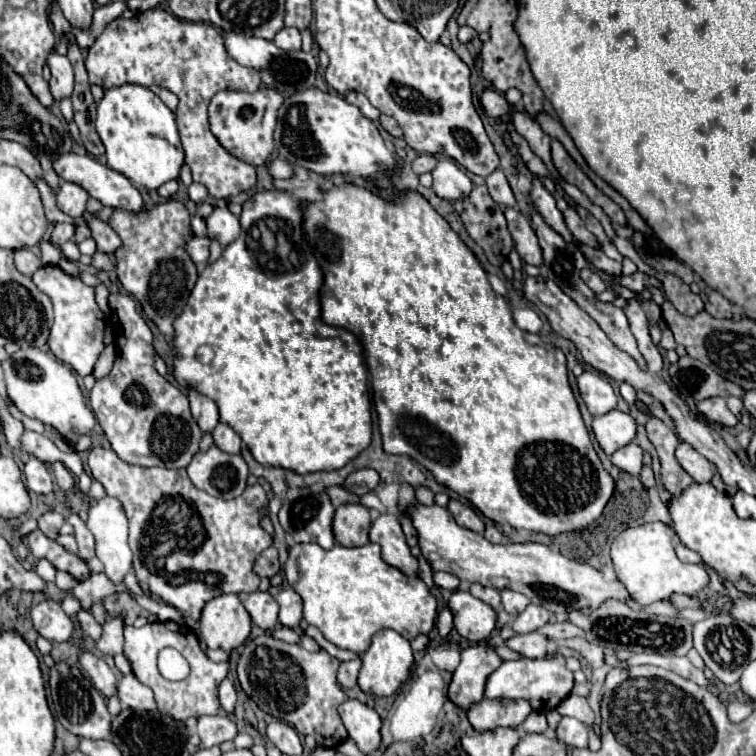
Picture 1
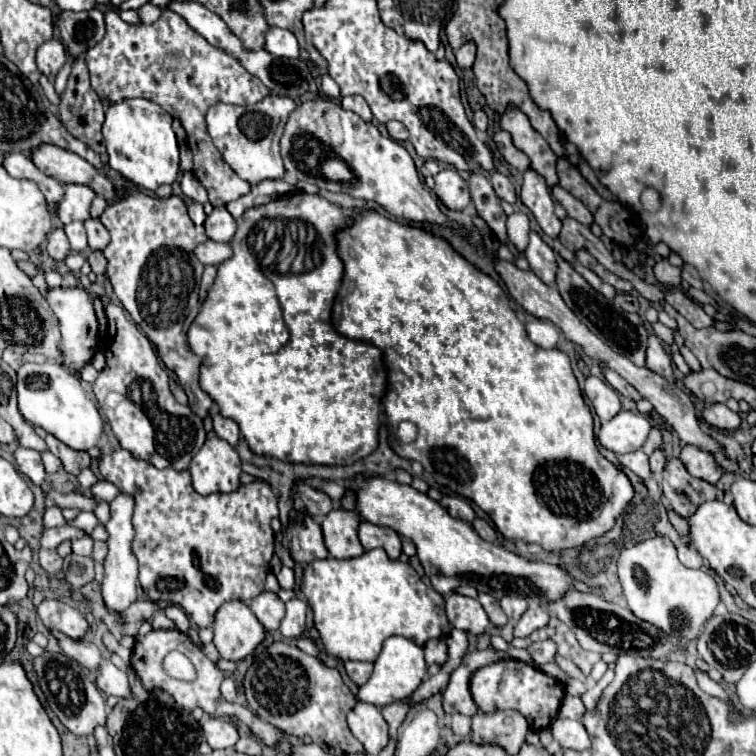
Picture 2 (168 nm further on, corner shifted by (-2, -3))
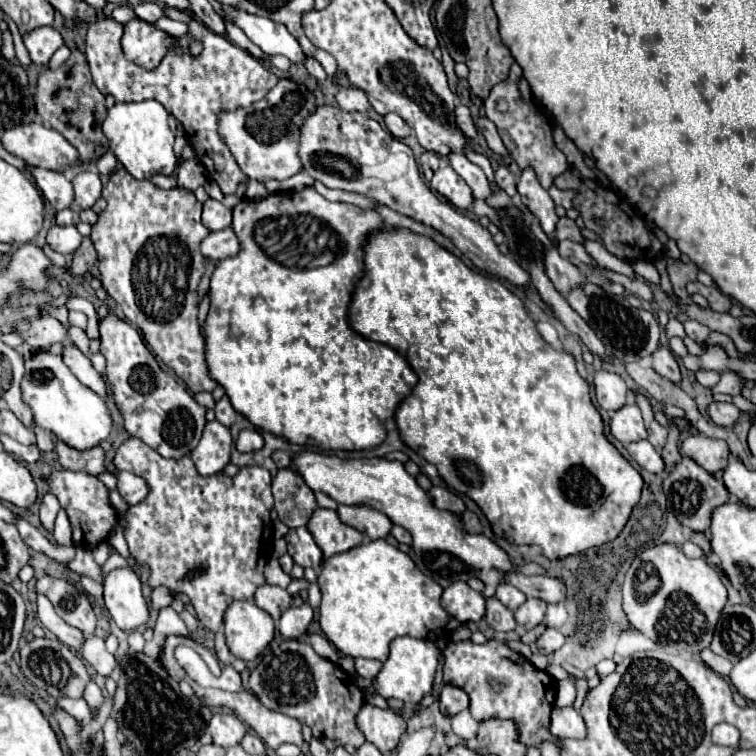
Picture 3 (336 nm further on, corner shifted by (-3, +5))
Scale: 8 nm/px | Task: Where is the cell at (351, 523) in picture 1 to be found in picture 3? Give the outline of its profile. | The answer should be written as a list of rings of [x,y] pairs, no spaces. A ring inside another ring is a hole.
[[[317,508],[307,524],[317,546],[323,550],[323,558],[339,552],[347,552],[363,542],[363,534],[347,524],[343,524],[335,510]]]

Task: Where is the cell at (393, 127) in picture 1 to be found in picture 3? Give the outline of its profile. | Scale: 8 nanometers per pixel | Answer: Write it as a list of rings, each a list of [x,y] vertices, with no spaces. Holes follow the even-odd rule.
[[[387,114],[387,116],[385,116],[385,126],[387,126],[387,130],[389,130],[395,138],[405,138],[405,136],[411,134],[409,126],[405,124],[405,120],[403,120],[401,116],[397,116],[397,114]]]

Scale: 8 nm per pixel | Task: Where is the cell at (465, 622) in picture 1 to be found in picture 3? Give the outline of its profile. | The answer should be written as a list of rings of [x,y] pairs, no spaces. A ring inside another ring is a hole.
[[[453,582],[443,590],[441,606],[459,622],[479,622],[485,616],[485,598],[465,582]]]

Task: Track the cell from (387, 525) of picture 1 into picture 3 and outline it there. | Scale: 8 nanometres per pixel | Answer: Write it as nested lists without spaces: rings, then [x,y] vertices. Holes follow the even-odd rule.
[[[339,506],[337,514],[341,522],[363,532],[369,540],[385,538],[391,534],[391,528],[393,528],[391,520],[383,512],[367,506]]]

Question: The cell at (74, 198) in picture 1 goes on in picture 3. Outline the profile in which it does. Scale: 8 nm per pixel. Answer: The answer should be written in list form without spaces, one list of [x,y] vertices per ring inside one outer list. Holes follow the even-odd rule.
[[[79,172],[73,178],[73,188],[75,188],[75,198],[73,204],[69,206],[73,212],[81,212],[91,208],[97,198],[101,196],[101,180],[97,172]]]

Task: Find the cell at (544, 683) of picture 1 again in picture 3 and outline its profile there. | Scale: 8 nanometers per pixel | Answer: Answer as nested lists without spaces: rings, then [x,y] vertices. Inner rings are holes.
[[[469,640],[463,642],[451,642],[445,650],[443,650],[443,678],[449,684],[455,684],[459,688],[463,688],[469,698],[469,710],[477,720],[487,720],[487,718],[513,718],[519,726],[521,732],[521,742],[525,746],[539,746],[543,740],[553,740],[553,734],[549,732],[549,716],[555,704],[555,690],[557,690],[557,680],[553,676],[549,676],[547,672],[535,668],[527,658],[523,658],[521,654],[513,652],[511,648],[507,648],[503,642],[499,640],[489,640],[481,646],[471,644]],[[493,682],[499,684],[499,688],[493,686]]]

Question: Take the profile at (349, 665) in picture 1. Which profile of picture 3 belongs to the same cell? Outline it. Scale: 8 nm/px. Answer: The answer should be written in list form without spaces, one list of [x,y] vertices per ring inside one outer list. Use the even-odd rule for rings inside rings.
[[[355,658],[355,670],[359,676],[373,680],[377,676],[377,672],[381,670],[381,662],[379,660],[367,660],[367,658]]]

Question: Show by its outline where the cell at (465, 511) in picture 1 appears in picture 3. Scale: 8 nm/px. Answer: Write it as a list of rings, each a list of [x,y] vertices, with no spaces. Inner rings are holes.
[[[433,486],[429,490],[429,496],[433,500],[433,504],[437,508],[443,508],[443,510],[449,510],[453,514],[463,514],[465,512],[465,502],[461,500],[461,496],[457,496],[455,492],[447,490],[447,488],[441,488],[441,486]]]

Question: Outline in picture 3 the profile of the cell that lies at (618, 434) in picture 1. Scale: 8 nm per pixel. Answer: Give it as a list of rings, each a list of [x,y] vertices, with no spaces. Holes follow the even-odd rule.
[[[625,404],[623,408],[619,408],[611,416],[609,428],[611,428],[611,434],[619,442],[623,442],[623,444],[629,444],[629,442],[637,442],[637,440],[647,438],[643,416],[641,416],[641,410],[639,410],[637,404]]]

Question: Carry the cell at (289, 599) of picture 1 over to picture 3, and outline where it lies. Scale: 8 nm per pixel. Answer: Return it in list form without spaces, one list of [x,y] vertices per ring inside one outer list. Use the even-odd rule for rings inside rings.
[[[303,602],[301,606],[291,606],[287,612],[283,612],[277,628],[285,638],[299,640],[301,636],[307,634],[311,620],[313,620],[313,610],[307,602]]]

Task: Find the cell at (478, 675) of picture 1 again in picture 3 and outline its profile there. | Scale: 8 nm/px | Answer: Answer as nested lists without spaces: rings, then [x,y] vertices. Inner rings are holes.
[[[445,684],[441,694],[439,694],[439,702],[441,702],[441,712],[447,716],[453,716],[465,708],[469,708],[469,696],[453,684]]]

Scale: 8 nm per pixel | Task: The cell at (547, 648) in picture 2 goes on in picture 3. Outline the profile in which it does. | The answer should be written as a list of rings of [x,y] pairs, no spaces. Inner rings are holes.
[[[547,628],[539,638],[537,638],[537,648],[539,652],[543,654],[553,654],[555,650],[559,650],[565,642],[565,636],[559,632],[559,630],[553,630],[553,628]]]

